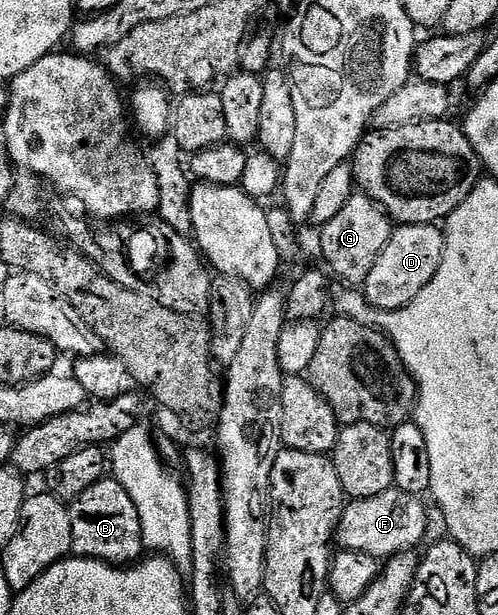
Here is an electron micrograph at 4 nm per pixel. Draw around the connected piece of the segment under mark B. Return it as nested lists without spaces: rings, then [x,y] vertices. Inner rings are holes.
[[[102,479],[90,491],[82,494],[77,501],[68,505],[70,515],[70,535],[72,536],[72,553],[78,557],[87,557],[90,561],[102,561],[109,567],[128,567],[139,562],[145,556],[139,516],[124,489],[113,479]]]

